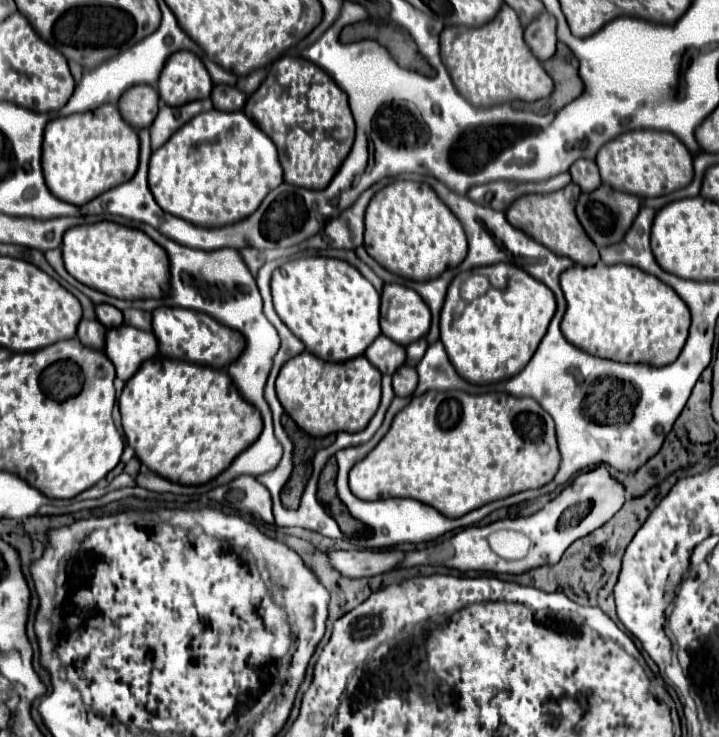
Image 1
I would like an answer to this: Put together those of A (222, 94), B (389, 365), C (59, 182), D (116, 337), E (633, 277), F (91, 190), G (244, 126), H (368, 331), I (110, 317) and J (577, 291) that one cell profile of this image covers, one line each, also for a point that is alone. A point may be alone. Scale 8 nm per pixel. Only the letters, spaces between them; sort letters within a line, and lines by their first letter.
A
B
C F
D
E J
G
H
I

